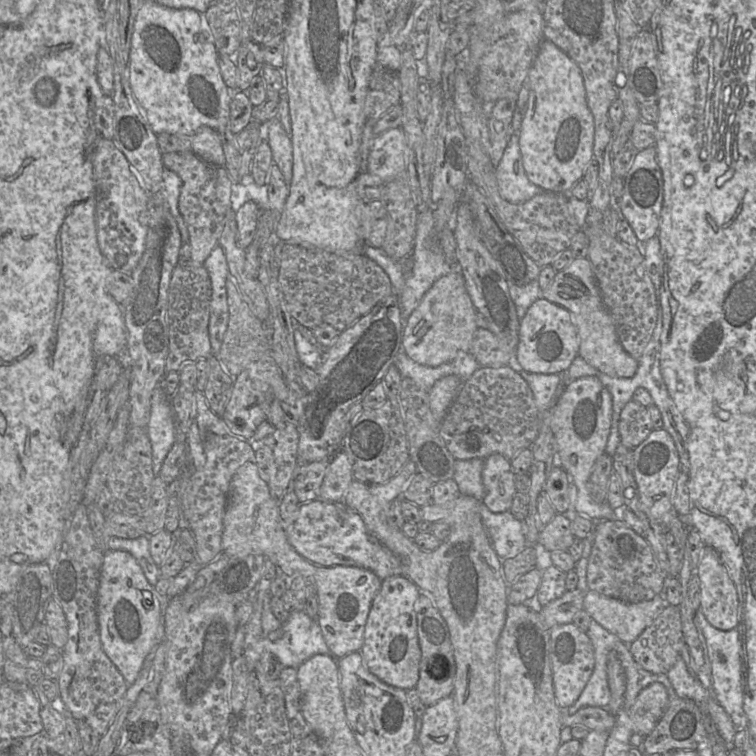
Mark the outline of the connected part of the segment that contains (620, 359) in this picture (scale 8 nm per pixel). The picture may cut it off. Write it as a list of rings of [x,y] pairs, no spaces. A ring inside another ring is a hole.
[[[576,257],[568,266],[557,271],[551,285],[542,291],[542,297],[564,307],[572,315],[580,338],[578,356],[612,377],[633,377],[636,374],[639,364],[619,341],[615,321],[602,301],[592,265],[587,258]]]

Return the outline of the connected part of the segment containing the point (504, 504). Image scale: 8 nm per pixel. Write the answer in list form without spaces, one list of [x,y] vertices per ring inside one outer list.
[[[491,454],[483,460],[482,482],[485,495],[482,503],[491,512],[510,512],[517,492],[514,475],[509,460],[501,454]]]

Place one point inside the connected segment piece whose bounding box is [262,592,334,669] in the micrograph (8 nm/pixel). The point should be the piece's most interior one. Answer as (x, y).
(293, 642)

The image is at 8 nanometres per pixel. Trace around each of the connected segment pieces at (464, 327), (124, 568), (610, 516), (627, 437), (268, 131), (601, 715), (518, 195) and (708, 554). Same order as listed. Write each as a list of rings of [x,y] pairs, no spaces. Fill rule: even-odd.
[[[451,272],[437,279],[406,320],[402,333],[402,348],[415,362],[438,366],[470,351],[478,329],[476,309],[466,290],[460,272]]]
[[[123,550],[105,552],[97,594],[100,639],[104,652],[129,685],[138,678],[152,647],[164,639],[164,610],[169,599],[156,592],[132,554]]]
[[[595,376],[569,381],[558,394],[542,423],[549,425],[557,444],[553,466],[563,470],[576,488],[573,512],[595,521],[619,519],[619,511],[607,503],[597,503],[589,491],[589,478],[596,460],[605,453],[612,424],[612,398],[608,389]]]
[[[629,401],[620,413],[618,424],[621,444],[629,448],[637,447],[655,429],[648,409]]]
[[[278,118],[263,123],[258,130],[263,131],[261,137],[267,141],[272,151],[273,163],[279,167],[284,176],[285,182],[289,185],[293,175],[293,147],[290,136],[285,132]]]
[[[588,706],[572,714],[562,709],[561,720],[563,726],[579,724],[590,730],[610,732],[616,724],[616,715],[607,708]]]
[[[512,134],[503,155],[495,166],[500,196],[513,204],[527,202],[545,191],[527,178],[516,134]]]
[[[706,545],[703,548],[696,575],[700,584],[700,611],[708,622],[723,631],[738,628],[742,612],[737,589],[720,554],[713,547]]]

